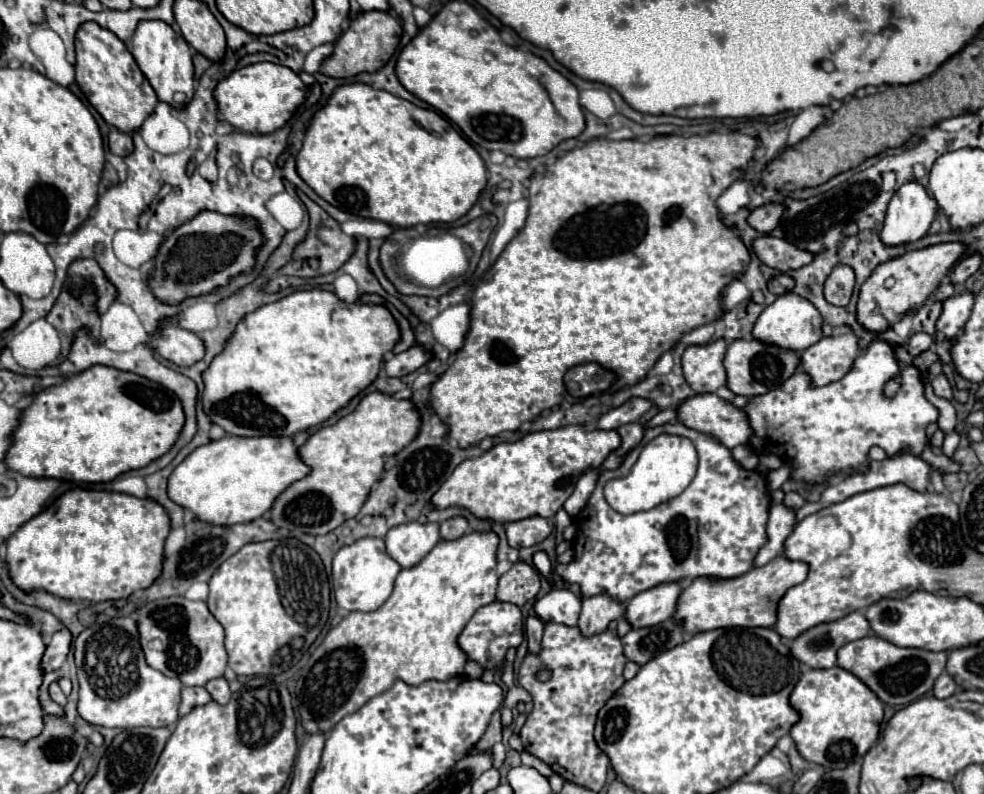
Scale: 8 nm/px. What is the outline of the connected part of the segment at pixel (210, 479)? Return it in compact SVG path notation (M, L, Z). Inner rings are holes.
M225 436L199 446L191 452L169 476L167 494L179 506L195 512L203 522L217 526L231 526L239 522L251 522L271 510L271 502L311 470L299 462L299 448L293 438L255 436L239 438Z

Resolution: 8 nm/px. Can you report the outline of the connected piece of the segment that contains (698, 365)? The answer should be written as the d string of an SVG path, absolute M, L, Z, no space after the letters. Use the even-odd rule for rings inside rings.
M715 340L705 346L689 346L683 354L683 376L687 384L697 394L715 392L719 386L725 386L725 368L723 368L723 356L725 356L725 340Z

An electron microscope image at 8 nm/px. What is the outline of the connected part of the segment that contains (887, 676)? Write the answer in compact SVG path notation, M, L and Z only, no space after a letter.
M875 634L859 638L855 642L847 642L837 652L837 666L853 672L879 696L881 702L891 706L907 706L925 696L933 688L935 678L945 670L945 662L945 652L933 654L919 648L899 648L891 642L883 642L883 638Z

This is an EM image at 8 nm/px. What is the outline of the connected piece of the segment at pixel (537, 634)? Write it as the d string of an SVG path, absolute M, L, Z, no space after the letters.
M535 616L527 618L525 628L527 628L527 642L529 642L529 652L531 654L539 654L539 646L541 646L541 636L543 636L543 622Z

